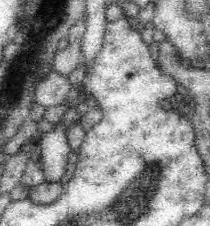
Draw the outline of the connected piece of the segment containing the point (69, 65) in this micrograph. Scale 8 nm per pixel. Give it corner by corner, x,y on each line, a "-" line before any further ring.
86,19
79,21
68,34
69,44
64,49
59,49
54,56
55,72
69,79
70,74
81,64
83,55
81,55
81,40
85,32

